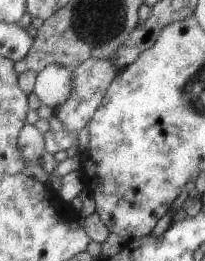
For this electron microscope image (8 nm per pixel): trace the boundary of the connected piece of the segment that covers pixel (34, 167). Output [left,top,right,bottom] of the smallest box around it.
[17,123,50,183]

